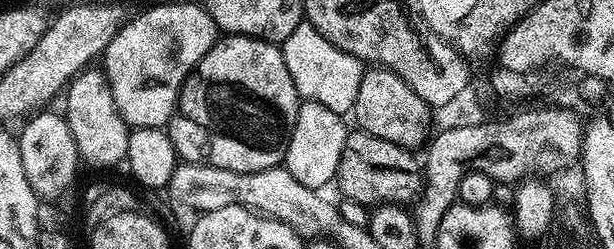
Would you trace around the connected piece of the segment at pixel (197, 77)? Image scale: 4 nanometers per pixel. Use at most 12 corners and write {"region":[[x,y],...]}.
{"region":[[224,34],[165,130],[184,163],[284,162],[301,98],[276,44]]}

